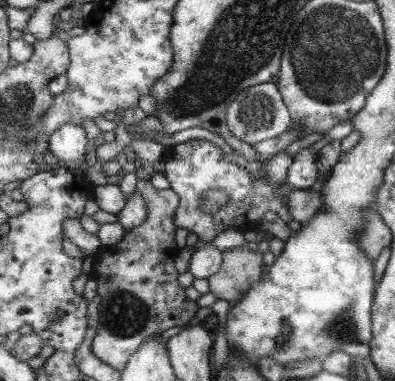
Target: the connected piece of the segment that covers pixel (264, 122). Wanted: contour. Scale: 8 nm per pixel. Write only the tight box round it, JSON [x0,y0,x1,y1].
[226,81,292,146]

